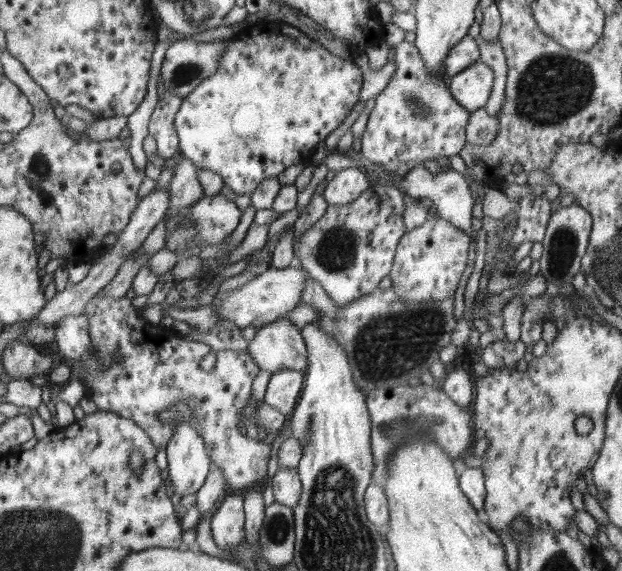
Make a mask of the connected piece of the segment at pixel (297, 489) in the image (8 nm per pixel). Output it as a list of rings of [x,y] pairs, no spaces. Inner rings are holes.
[[[278,468],[272,477],[272,489],[276,503],[290,506],[294,509],[303,493],[302,478],[298,468]]]

